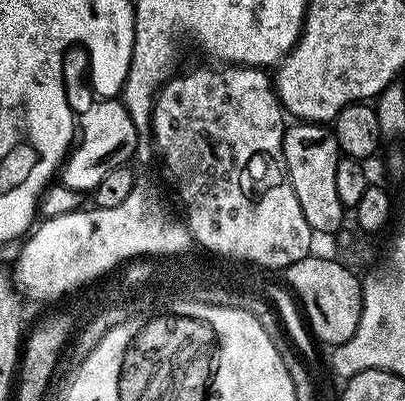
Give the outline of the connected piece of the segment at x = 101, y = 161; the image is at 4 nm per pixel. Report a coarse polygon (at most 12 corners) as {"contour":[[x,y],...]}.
{"contour":[[117,98],[79,116],[60,183],[92,193],[129,164],[135,122]]}

